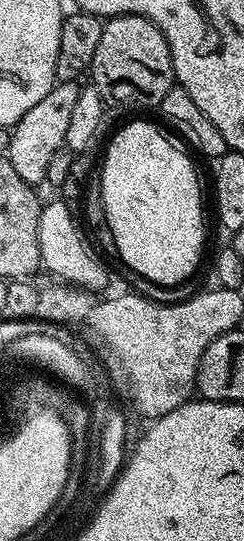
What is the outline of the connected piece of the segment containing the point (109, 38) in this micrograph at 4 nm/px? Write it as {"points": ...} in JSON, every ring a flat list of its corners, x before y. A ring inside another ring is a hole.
{"points":[[112,16,102,25,100,43,96,45,96,55,92,58,92,66,88,73,93,87,102,93,103,97,115,100,118,104,131,104,134,108,150,108,161,105,164,94,175,87,174,67,170,43,164,38,161,30,151,20,143,16]]}

